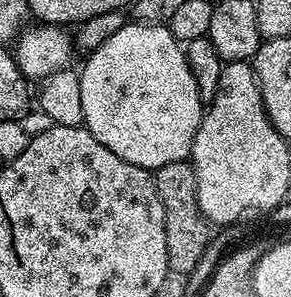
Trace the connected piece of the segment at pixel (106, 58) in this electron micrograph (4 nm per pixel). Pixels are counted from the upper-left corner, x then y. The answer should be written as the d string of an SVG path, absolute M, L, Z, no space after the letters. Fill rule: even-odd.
M137 20L127 21L126 26L120 28L112 36L108 36L94 51L87 53L84 60L86 60L86 63L83 64L82 70L80 69L78 74L78 79L80 80L80 100L84 107L82 120L86 130L92 132L92 136L96 136L96 140L100 140L100 144L104 144L104 148L109 148L112 152L116 152L116 156L120 156L120 160L128 160L128 164L136 164L140 168L151 172L164 168L164 164L176 164L189 159L194 147L194 141L196 140L196 132L202 123L204 99L200 96L200 88L196 88L196 76L192 76L192 68L186 59L183 43L175 40L169 25L153 26L147 22Z

